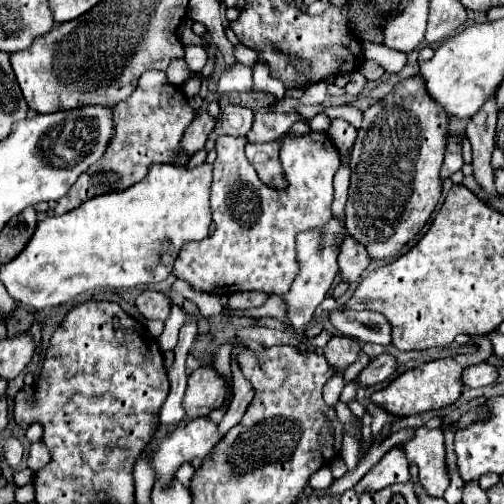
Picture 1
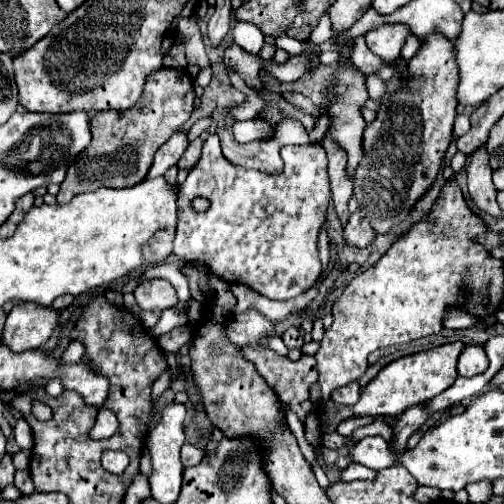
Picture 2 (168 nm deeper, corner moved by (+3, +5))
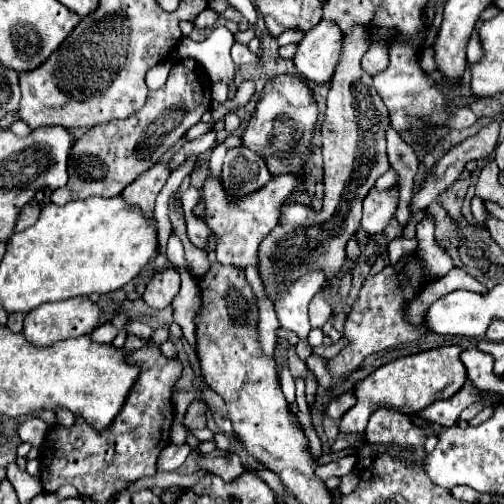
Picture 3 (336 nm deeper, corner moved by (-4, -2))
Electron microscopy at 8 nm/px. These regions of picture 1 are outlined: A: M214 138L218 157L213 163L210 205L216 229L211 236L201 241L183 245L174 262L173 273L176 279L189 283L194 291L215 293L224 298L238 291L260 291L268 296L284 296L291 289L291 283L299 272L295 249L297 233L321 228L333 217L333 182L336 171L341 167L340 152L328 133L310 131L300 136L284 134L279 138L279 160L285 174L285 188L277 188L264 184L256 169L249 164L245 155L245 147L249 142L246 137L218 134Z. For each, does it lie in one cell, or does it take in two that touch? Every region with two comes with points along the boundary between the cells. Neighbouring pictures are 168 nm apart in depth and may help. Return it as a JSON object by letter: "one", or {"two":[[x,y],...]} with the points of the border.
{"A":"one"}

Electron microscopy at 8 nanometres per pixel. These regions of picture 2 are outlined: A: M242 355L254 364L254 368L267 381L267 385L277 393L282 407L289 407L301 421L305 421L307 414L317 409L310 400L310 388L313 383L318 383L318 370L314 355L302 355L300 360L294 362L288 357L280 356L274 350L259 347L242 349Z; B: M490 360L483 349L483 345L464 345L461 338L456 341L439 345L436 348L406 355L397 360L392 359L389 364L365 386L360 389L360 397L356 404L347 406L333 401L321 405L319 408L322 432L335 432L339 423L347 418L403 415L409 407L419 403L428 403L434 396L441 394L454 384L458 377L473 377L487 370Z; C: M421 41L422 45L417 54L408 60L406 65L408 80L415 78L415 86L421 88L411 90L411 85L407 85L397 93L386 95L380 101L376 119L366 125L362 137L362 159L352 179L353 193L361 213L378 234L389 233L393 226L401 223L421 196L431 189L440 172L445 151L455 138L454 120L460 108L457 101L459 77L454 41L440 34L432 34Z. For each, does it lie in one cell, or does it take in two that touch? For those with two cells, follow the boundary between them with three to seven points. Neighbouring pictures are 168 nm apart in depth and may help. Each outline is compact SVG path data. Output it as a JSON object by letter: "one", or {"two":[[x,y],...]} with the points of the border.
{"A":"one","B":{"two":[[464,345],[457,358],[458,376]]},"C":"one"}

